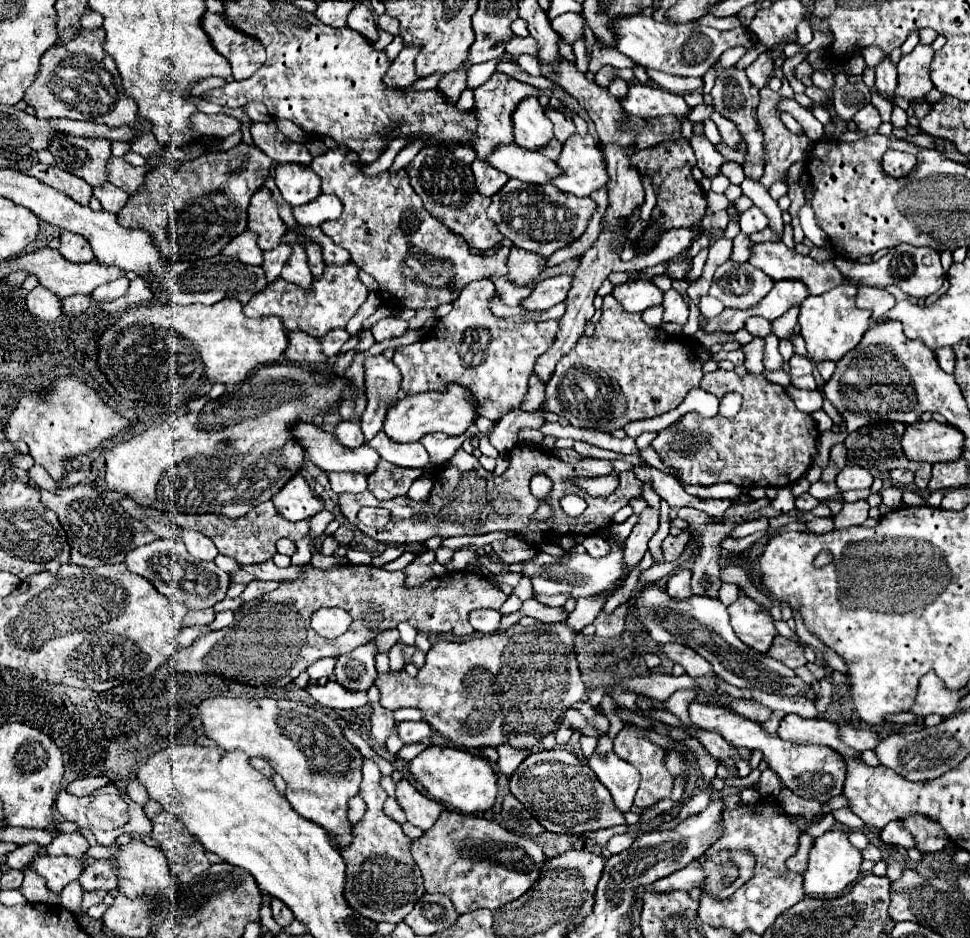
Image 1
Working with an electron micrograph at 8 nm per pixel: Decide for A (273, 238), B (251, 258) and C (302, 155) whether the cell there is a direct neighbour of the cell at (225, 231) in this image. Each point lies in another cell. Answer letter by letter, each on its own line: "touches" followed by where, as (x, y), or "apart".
A: touches (248, 206)
B: touches (232, 239)
C: touches (264, 152)

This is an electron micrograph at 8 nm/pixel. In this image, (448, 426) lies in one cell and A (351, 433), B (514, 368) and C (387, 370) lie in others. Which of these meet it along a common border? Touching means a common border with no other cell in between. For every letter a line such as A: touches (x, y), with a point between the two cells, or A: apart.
A: apart
B: touches (445, 390)
C: touches (388, 409)

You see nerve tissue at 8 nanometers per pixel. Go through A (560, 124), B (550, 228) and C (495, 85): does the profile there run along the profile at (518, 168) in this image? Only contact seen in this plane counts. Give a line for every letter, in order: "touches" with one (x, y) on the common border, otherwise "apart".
A: apart
B: touches (529, 182)
C: touches (498, 145)

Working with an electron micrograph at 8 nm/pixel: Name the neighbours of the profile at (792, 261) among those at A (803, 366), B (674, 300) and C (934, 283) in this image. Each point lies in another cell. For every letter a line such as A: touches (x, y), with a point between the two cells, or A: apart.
A: apart
B: apart
C: touches (843, 274)

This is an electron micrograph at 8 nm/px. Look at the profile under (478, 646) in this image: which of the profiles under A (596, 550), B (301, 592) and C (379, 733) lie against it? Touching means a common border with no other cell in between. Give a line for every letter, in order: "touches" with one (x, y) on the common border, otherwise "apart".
A: apart
B: touches (448, 635)
C: touches (385, 707)

